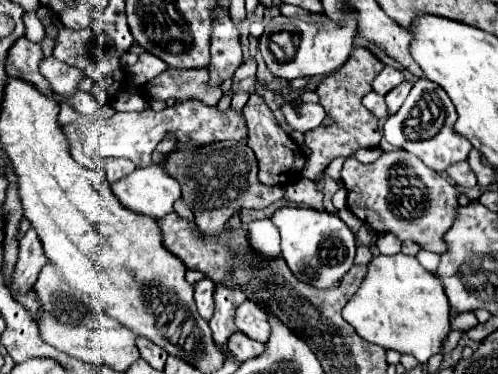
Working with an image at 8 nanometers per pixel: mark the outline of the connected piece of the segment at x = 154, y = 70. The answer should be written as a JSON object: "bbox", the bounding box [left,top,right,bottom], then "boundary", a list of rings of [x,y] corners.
{"bbox":[128,52,168,86],"boundary":[[[142,52],[142,54],[138,56],[138,62],[128,70],[128,76],[130,76],[130,80],[132,80],[136,86],[142,86],[142,84],[146,84],[148,80],[156,78],[158,74],[162,74],[166,68],[168,68],[168,66],[166,66],[160,58],[152,56],[150,52]]]}

